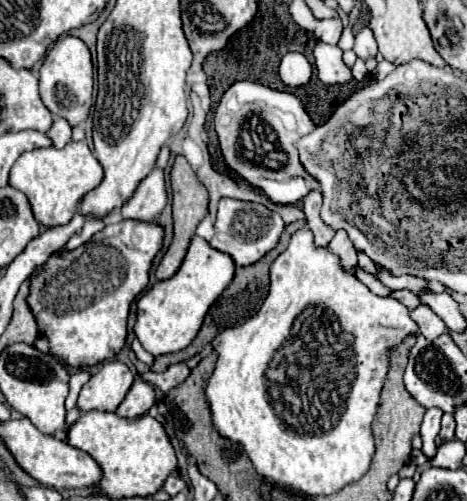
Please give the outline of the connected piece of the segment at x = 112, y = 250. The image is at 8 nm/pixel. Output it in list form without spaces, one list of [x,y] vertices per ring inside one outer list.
[[[121,220],[115,224],[107,224],[77,250],[65,252],[61,258],[51,256],[47,264],[37,268],[37,272],[31,276],[29,306],[37,318],[43,336],[49,338],[51,352],[57,354],[67,366],[93,366],[111,360],[125,346],[131,304],[149,284],[149,272],[161,246],[163,226],[159,226],[155,220]]]

